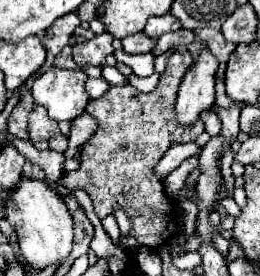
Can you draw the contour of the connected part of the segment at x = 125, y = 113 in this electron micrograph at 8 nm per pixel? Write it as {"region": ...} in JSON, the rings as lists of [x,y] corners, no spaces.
{"region":[[[173,52],[167,62],[167,70],[161,74],[161,80],[153,92],[127,92],[129,86],[111,86],[107,94],[97,100],[91,100],[85,108],[87,114],[95,114],[93,118],[97,120],[99,128],[81,148],[79,170],[65,174],[63,184],[69,190],[85,190],[93,200],[95,214],[99,218],[109,216],[115,208],[123,208],[129,214],[133,228],[127,238],[121,238],[121,244],[125,248],[163,246],[179,232],[179,208],[165,194],[163,180],[155,174],[153,168],[165,156],[171,144],[195,141],[205,131],[200,118],[190,131],[175,122],[177,90],[191,64],[193,58],[189,52]]]}

